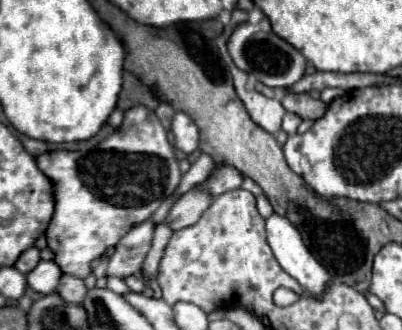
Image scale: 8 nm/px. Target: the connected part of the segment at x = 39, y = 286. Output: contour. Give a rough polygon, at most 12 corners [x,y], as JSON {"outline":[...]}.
{"outline":[[40,261],[28,275],[28,285],[40,295],[58,287],[62,277],[54,261]]}

